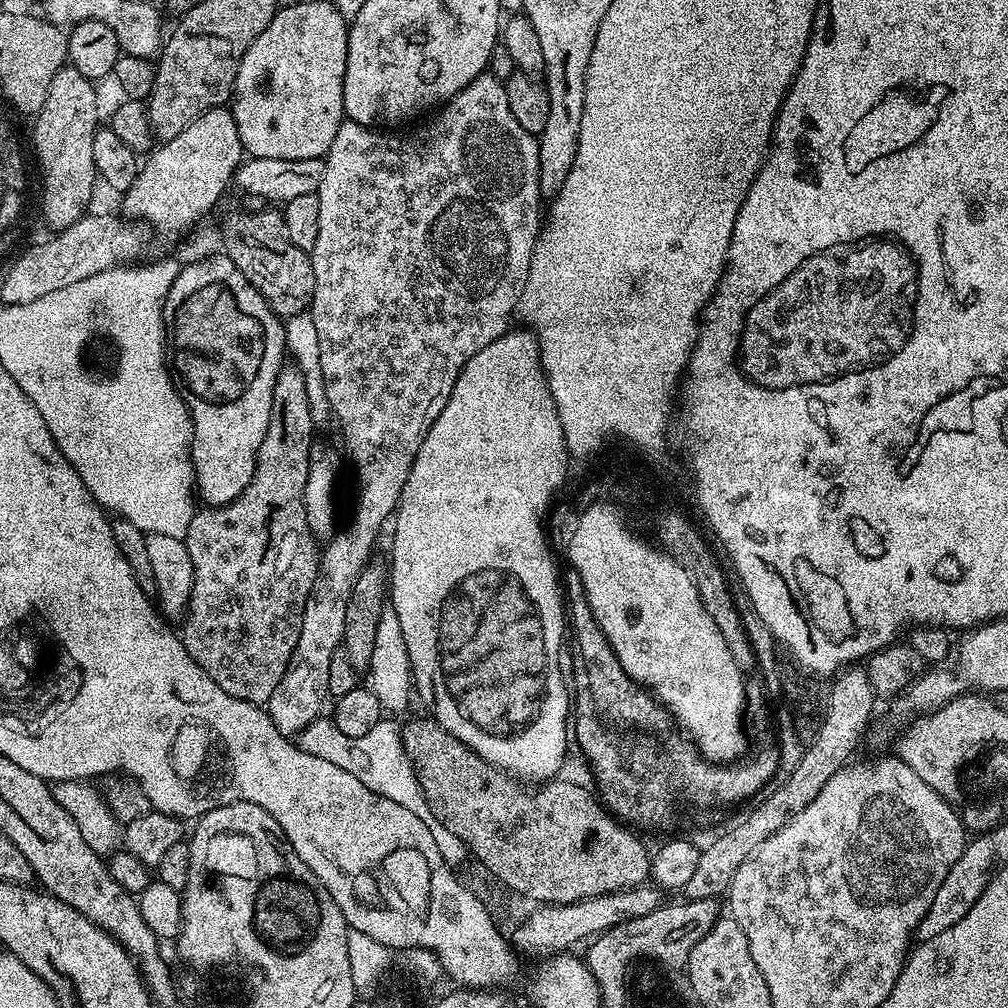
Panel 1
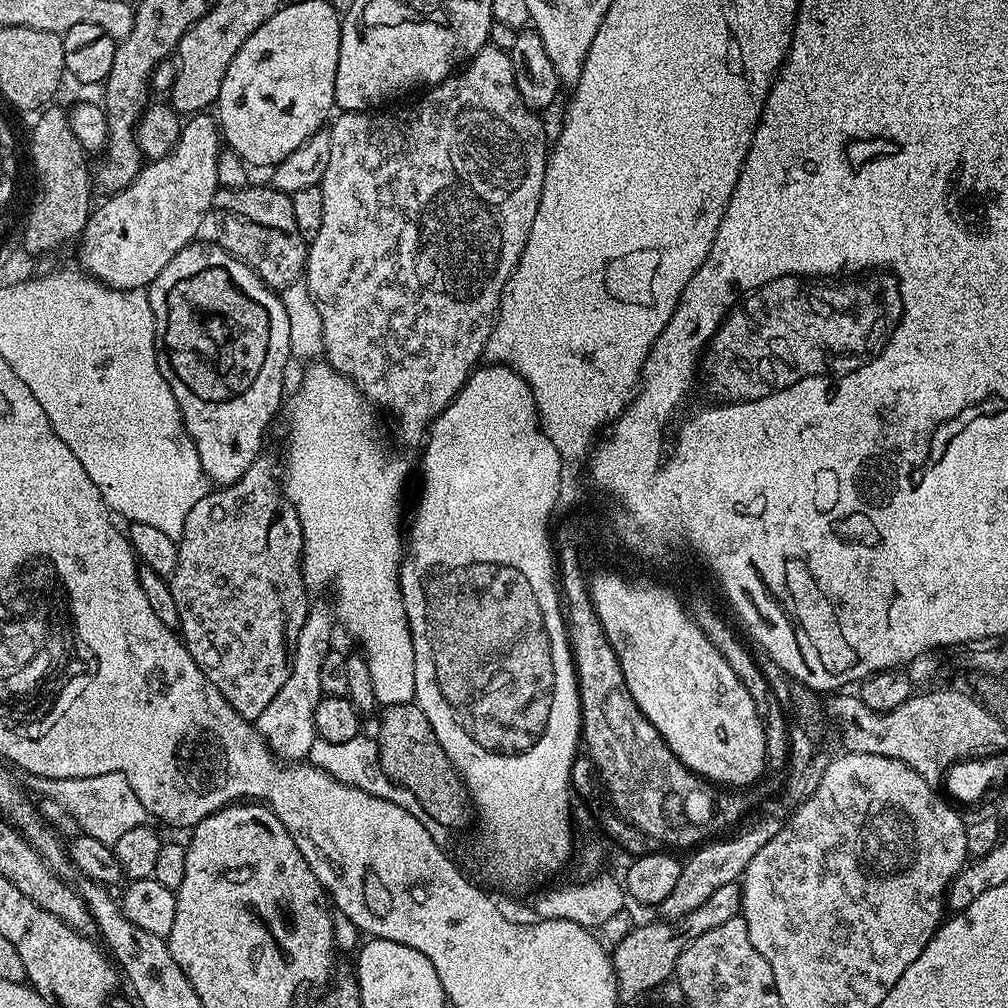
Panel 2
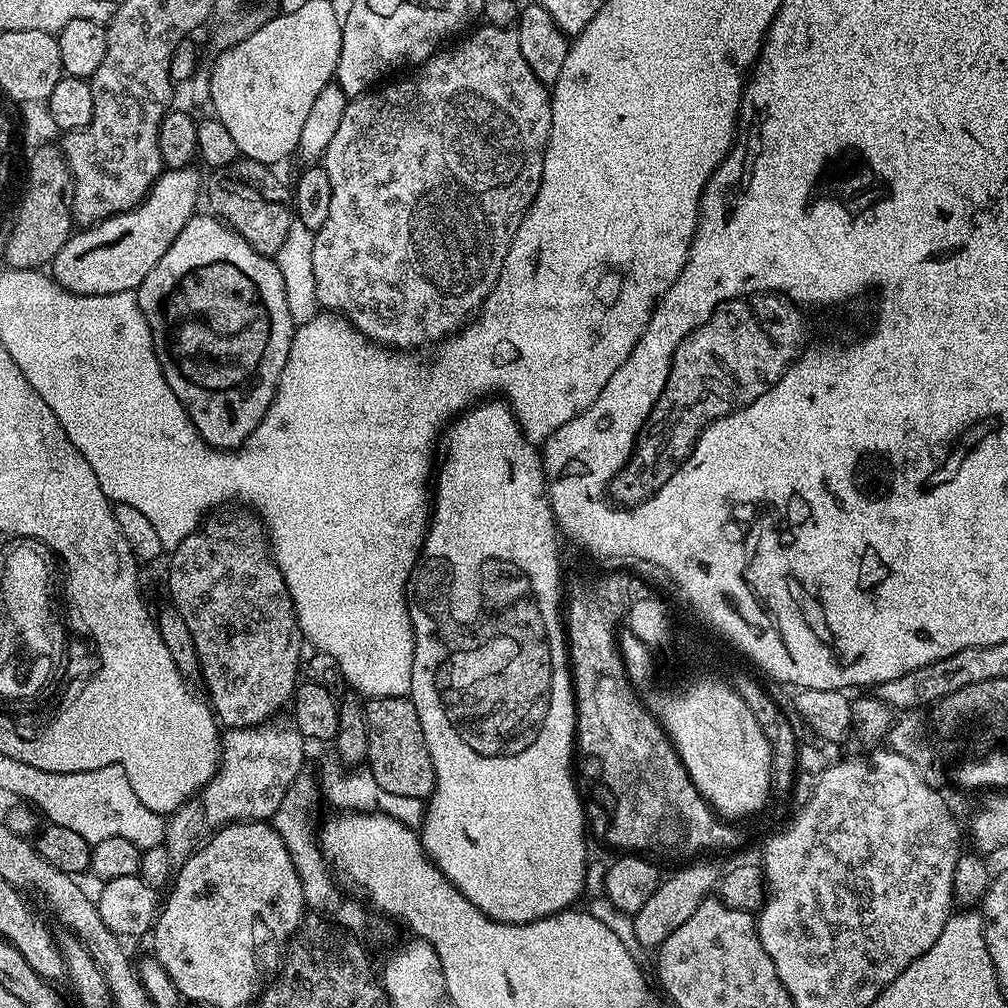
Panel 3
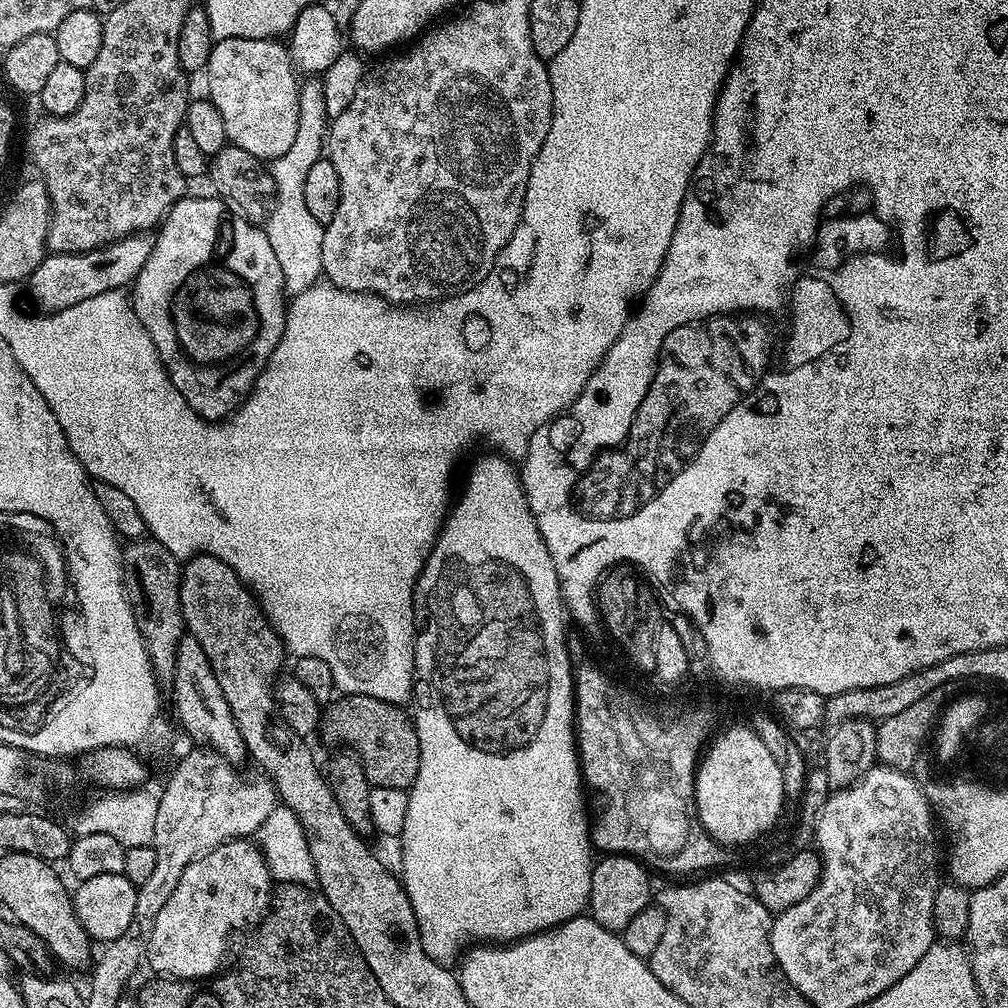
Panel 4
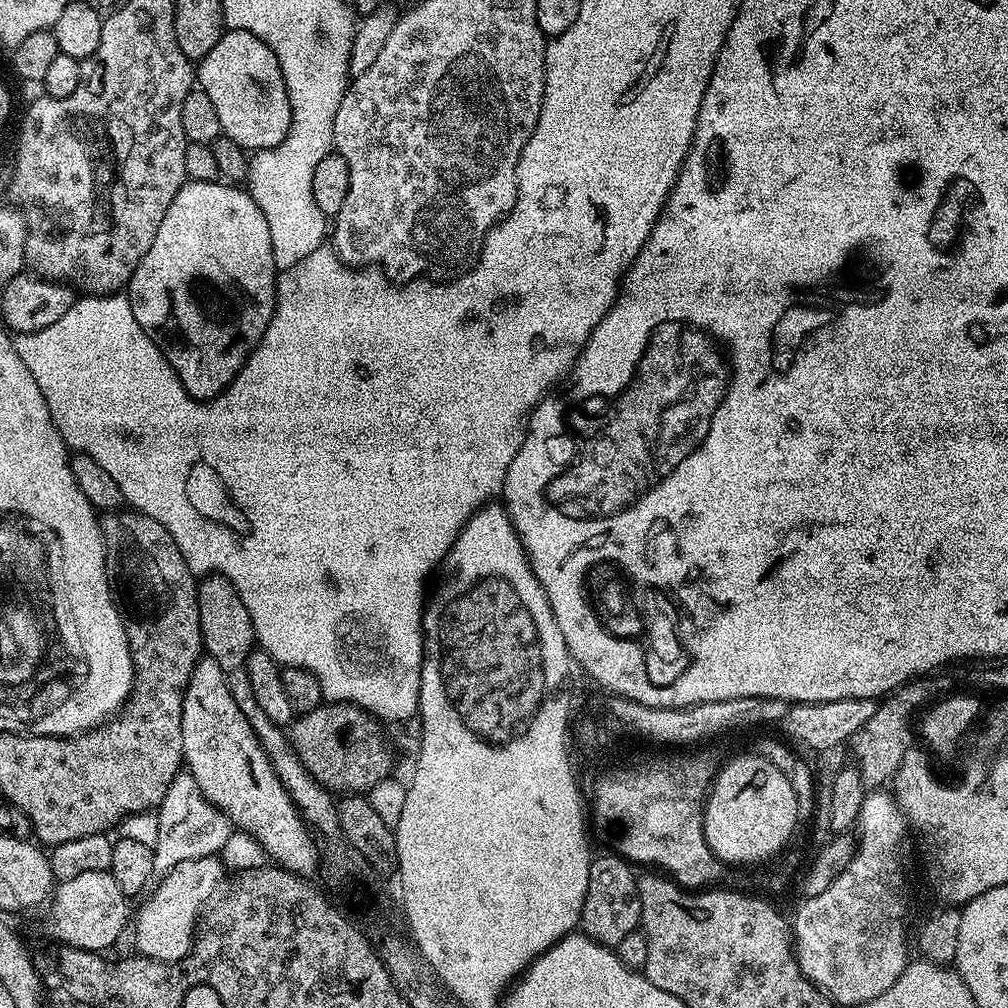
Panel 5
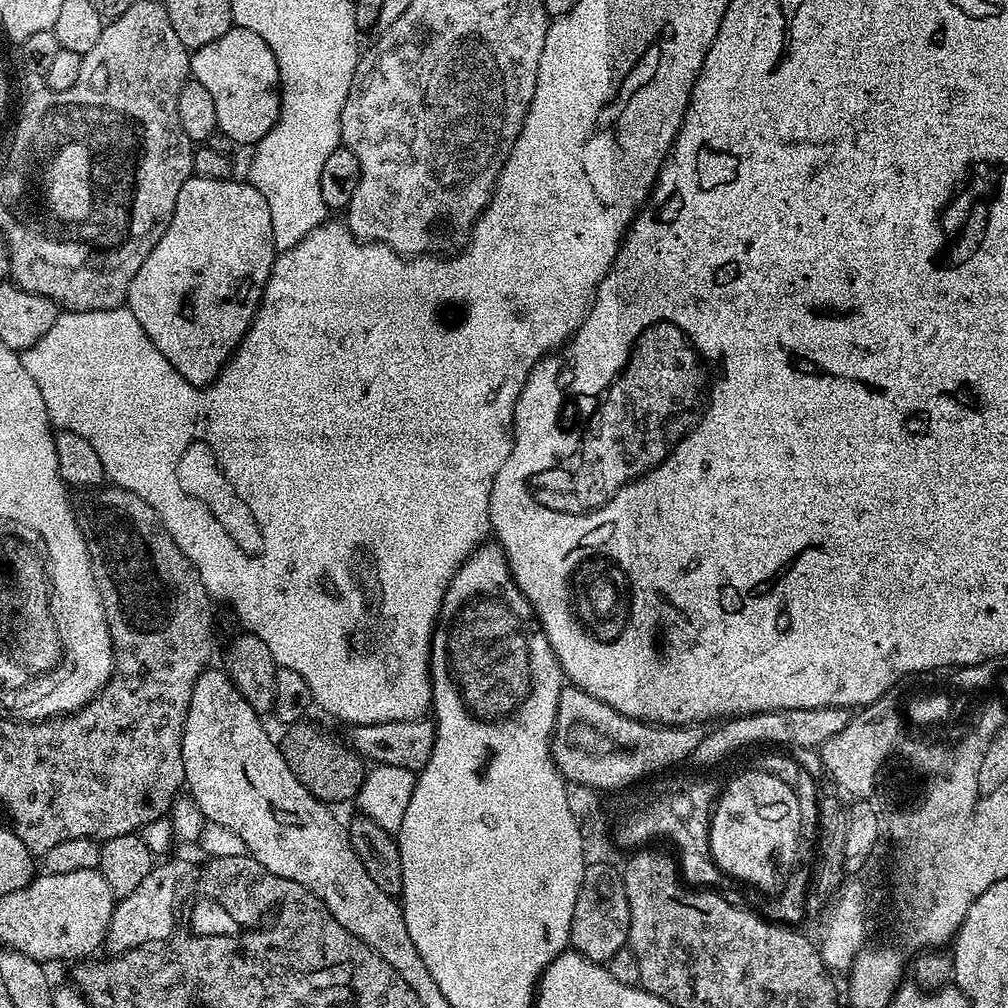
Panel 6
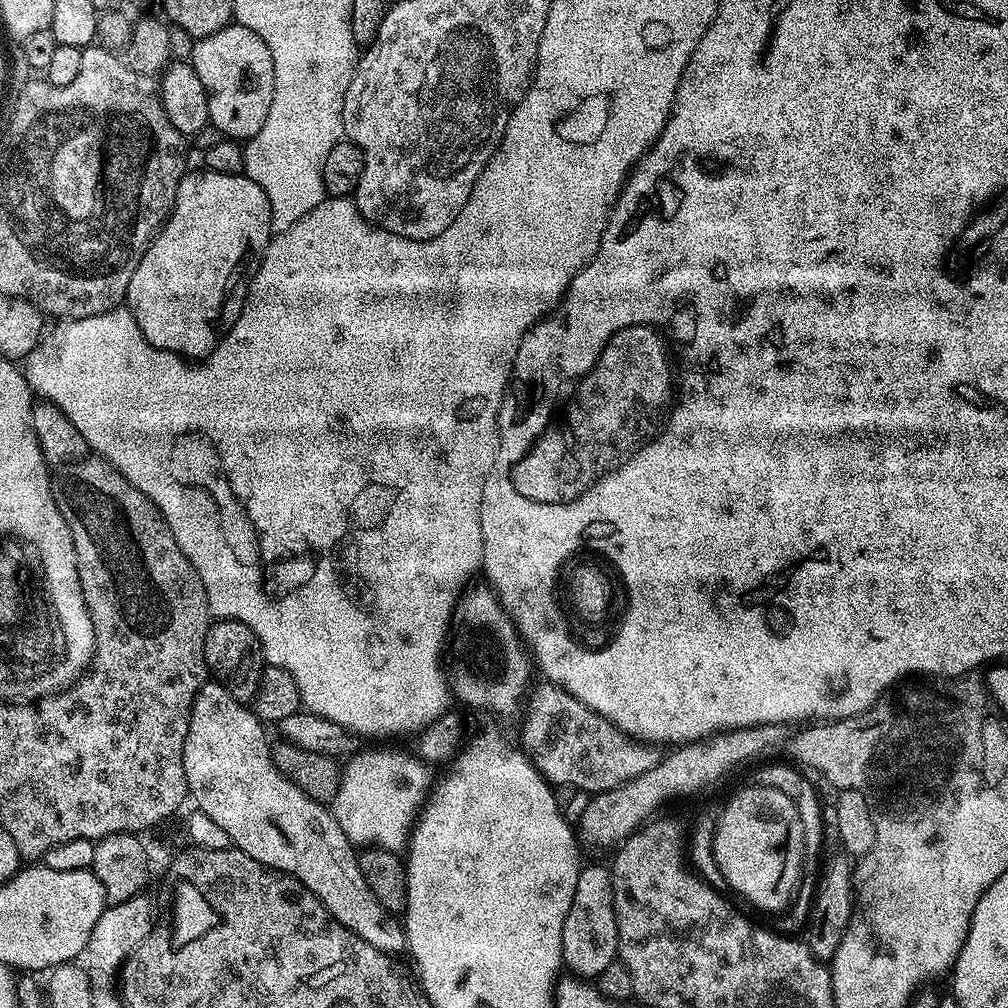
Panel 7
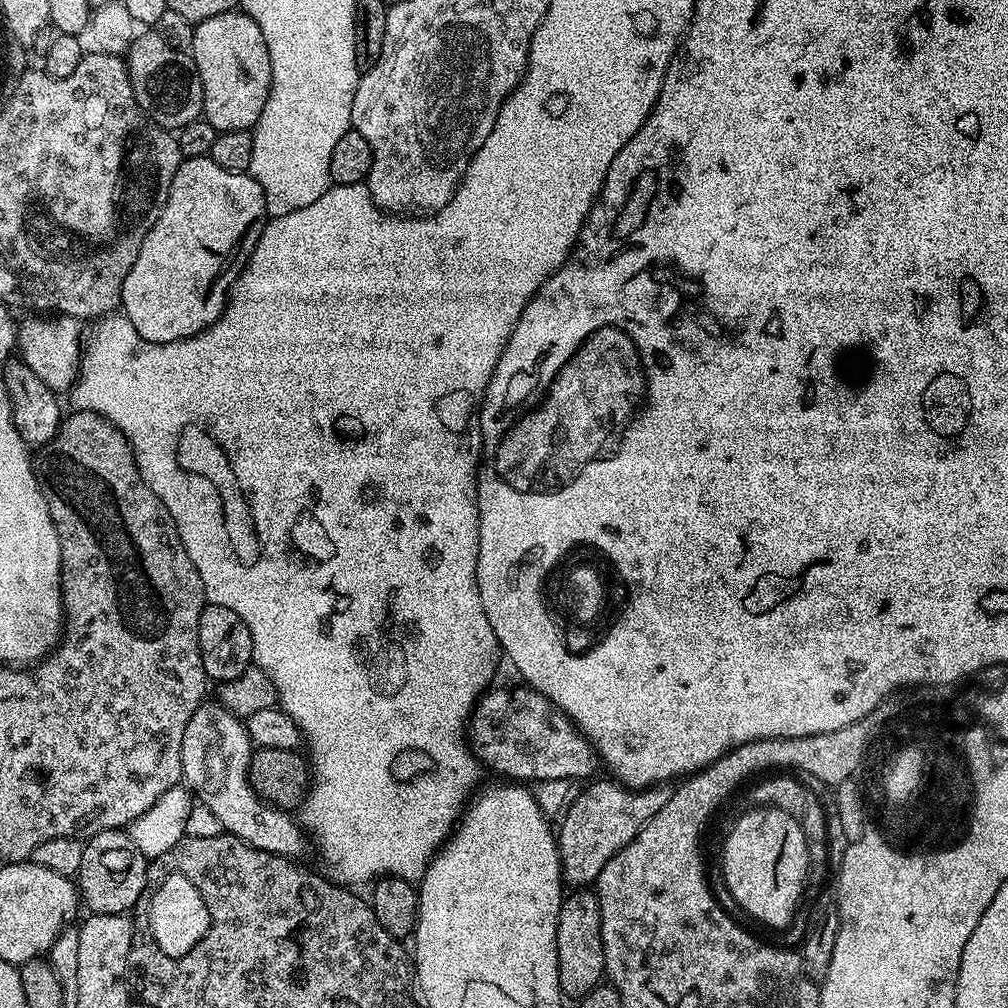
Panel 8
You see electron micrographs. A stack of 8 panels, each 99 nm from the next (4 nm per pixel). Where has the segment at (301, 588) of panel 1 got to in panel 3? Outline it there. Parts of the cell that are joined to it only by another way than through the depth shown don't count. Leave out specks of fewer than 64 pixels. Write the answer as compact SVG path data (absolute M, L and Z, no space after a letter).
M247 514L241 520L212 520L196 529L182 541L171 553L172 561L168 564L168 592L172 595L171 607L182 614L186 626L190 626L190 634L194 634L194 646L198 646L198 658L200 659L200 676L208 687L207 699L210 701L216 719L225 729L233 728L259 728L261 724L267 724L273 719L272 716L284 703L293 699L298 687L296 675L302 672L302 656L300 660L300 644L302 637L300 627L296 621L296 611L292 605L290 594L286 590L286 584L282 574L278 570L276 561L270 555L269 545L266 543L266 529L255 515Z

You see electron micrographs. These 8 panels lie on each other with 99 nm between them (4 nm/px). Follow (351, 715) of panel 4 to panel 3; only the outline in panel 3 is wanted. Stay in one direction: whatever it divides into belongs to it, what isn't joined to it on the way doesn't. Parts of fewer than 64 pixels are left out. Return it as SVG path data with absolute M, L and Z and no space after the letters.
M381 696L369 699L364 708L368 720L370 769L378 785L383 790L390 790L390 794L427 801L436 789L436 775L422 734L422 722L418 722L418 710L412 699L408 696Z

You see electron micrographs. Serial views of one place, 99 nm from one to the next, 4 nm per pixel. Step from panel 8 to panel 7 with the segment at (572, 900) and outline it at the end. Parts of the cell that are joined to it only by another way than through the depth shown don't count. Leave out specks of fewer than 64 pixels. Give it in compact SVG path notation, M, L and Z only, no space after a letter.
M592 864L581 867L578 874L578 886L574 886L574 902L570 902L570 910L566 914L566 922L562 926L562 961L563 967L568 968L573 977L595 978L606 970L606 966L617 963L618 960L618 922L614 914L614 886L612 873L607 867Z

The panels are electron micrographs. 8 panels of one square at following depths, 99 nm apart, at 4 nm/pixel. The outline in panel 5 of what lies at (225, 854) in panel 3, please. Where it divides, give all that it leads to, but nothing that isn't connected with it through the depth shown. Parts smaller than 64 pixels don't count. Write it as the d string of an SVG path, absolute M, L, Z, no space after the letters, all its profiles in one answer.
M216 856L206 858L194 858L190 862L178 862L174 870L170 870L159 881L160 885L156 889L151 889L152 897L134 912L134 928L136 924L136 949L135 951L142 956L153 958L161 955L160 951L168 944L167 959L172 962L179 962L192 951L194 937L197 935L196 919L200 916L200 911L204 908L204 903L216 892L216 887L220 884L220 879L226 875L226 869Z

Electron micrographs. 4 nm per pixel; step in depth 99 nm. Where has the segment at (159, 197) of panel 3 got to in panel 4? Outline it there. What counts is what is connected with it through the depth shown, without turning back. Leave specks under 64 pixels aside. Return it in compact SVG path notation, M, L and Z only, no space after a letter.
M148 234L127 236L95 248L89 252L52 252L28 275L26 287L37 304L37 309L45 313L61 312L86 298L98 298L98 294L124 290L135 281L136 276L146 266L146 258L152 253L153 237Z

